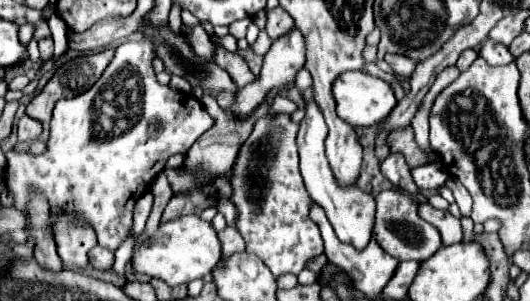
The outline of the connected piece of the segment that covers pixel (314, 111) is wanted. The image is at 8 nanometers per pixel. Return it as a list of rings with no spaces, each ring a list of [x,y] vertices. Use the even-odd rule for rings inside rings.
[[[308,87],[306,91],[302,91],[302,99],[304,99],[304,107],[306,107],[306,117],[300,123],[296,145],[298,145],[298,153],[300,153],[300,171],[302,171],[306,189],[310,193],[310,197],[326,211],[328,221],[332,223],[338,239],[354,245],[356,249],[362,249],[372,237],[376,201],[370,195],[362,193],[358,187],[342,189],[336,183],[336,179],[330,171],[330,165],[326,161],[326,155],[324,155],[324,139],[326,139],[326,133],[328,133],[328,125],[324,121],[322,109],[314,101],[314,87]]]

